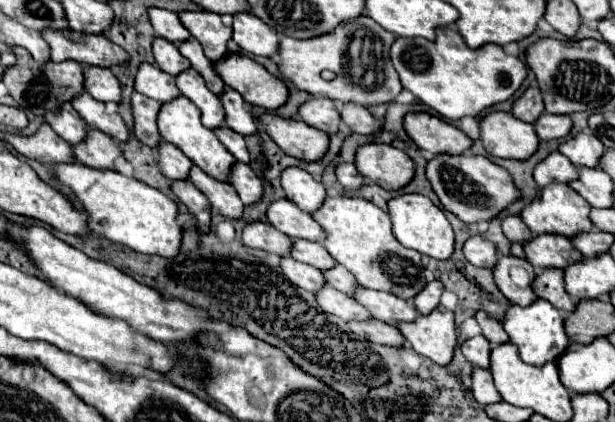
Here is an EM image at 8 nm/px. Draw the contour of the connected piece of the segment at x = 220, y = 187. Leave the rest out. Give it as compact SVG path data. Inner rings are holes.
M193 165L189 173L189 181L211 201L211 207L215 213L227 217L227 219L241 219L243 215L243 203L237 197L237 191L227 183L215 181L207 173L203 173L197 165Z

